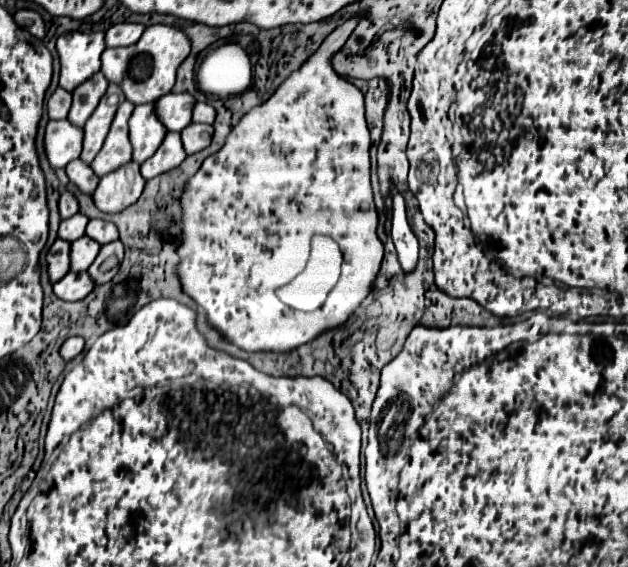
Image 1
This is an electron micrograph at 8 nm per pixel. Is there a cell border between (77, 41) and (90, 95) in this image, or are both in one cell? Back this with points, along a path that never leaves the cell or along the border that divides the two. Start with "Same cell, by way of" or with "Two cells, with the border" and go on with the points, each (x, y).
Two cells, with the border (72, 93), (82, 82), (91, 78), (96, 72), (101, 71)

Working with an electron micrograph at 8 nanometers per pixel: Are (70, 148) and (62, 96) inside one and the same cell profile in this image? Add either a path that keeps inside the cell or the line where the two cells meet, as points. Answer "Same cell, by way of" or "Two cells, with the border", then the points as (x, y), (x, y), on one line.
Two cells, with the border (50, 120), (58, 121), (67, 119)

